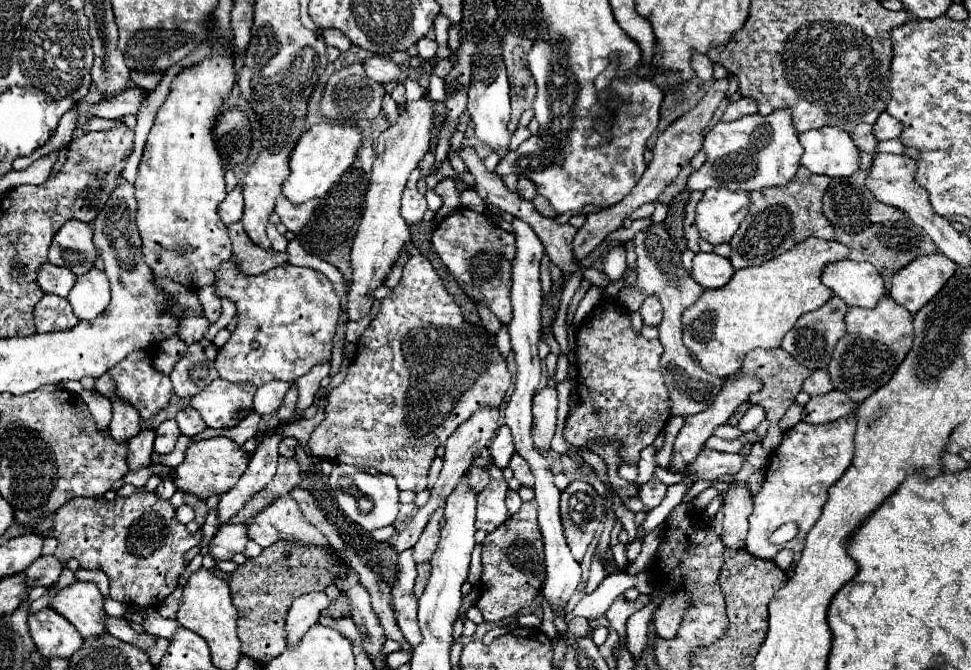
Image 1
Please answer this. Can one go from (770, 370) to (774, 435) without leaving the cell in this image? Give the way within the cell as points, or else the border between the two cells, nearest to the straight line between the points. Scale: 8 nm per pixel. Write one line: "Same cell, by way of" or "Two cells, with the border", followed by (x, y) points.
Same cell, by way of (774, 389), (776, 415)

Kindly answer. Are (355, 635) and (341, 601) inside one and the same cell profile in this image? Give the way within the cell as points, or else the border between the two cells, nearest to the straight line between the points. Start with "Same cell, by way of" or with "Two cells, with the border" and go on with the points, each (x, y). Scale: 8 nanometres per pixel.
Two cells, with the border (322, 616), (341, 618), (345, 615), (350, 615)

